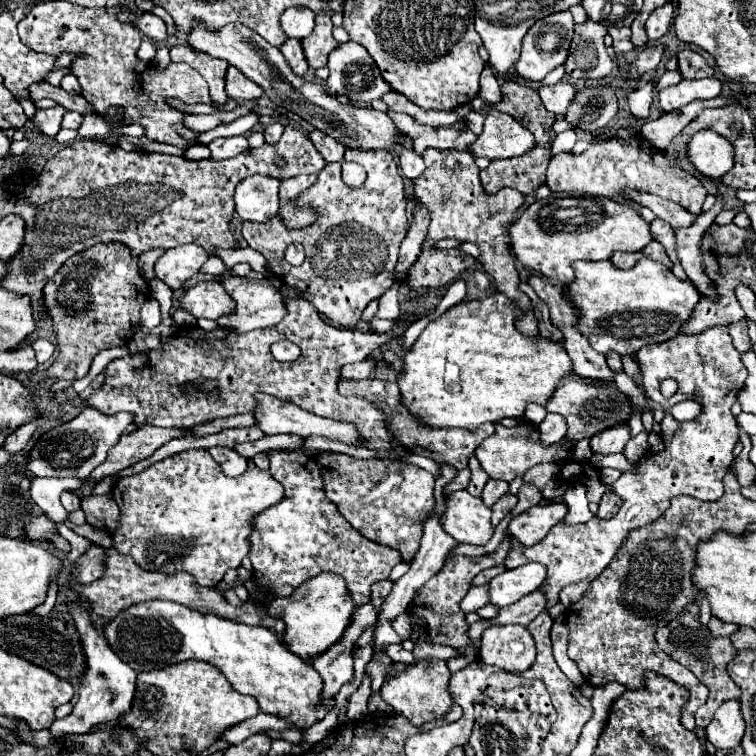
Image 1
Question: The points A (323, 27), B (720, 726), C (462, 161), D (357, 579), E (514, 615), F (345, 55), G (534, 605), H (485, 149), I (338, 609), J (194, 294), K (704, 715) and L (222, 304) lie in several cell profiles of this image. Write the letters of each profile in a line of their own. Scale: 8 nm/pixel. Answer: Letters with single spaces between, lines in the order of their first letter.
A
B
C
D
E G
F
H
I
J L
K

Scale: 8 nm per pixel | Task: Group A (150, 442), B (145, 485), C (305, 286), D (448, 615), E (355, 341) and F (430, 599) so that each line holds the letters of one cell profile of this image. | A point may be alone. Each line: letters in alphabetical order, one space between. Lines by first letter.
A
B
C
D F
E

